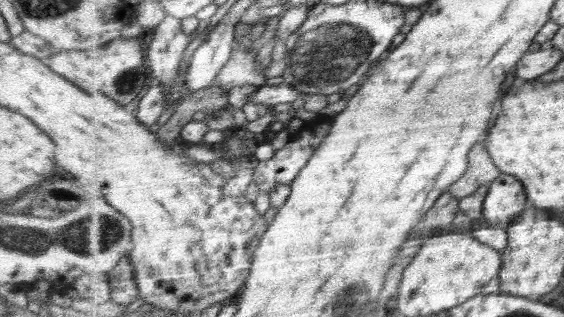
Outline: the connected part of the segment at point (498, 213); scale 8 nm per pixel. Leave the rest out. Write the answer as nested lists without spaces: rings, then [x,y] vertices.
[[[503,173],[491,184],[485,201],[484,220],[494,227],[510,228],[520,213],[526,211],[528,199],[524,182],[518,177]]]

